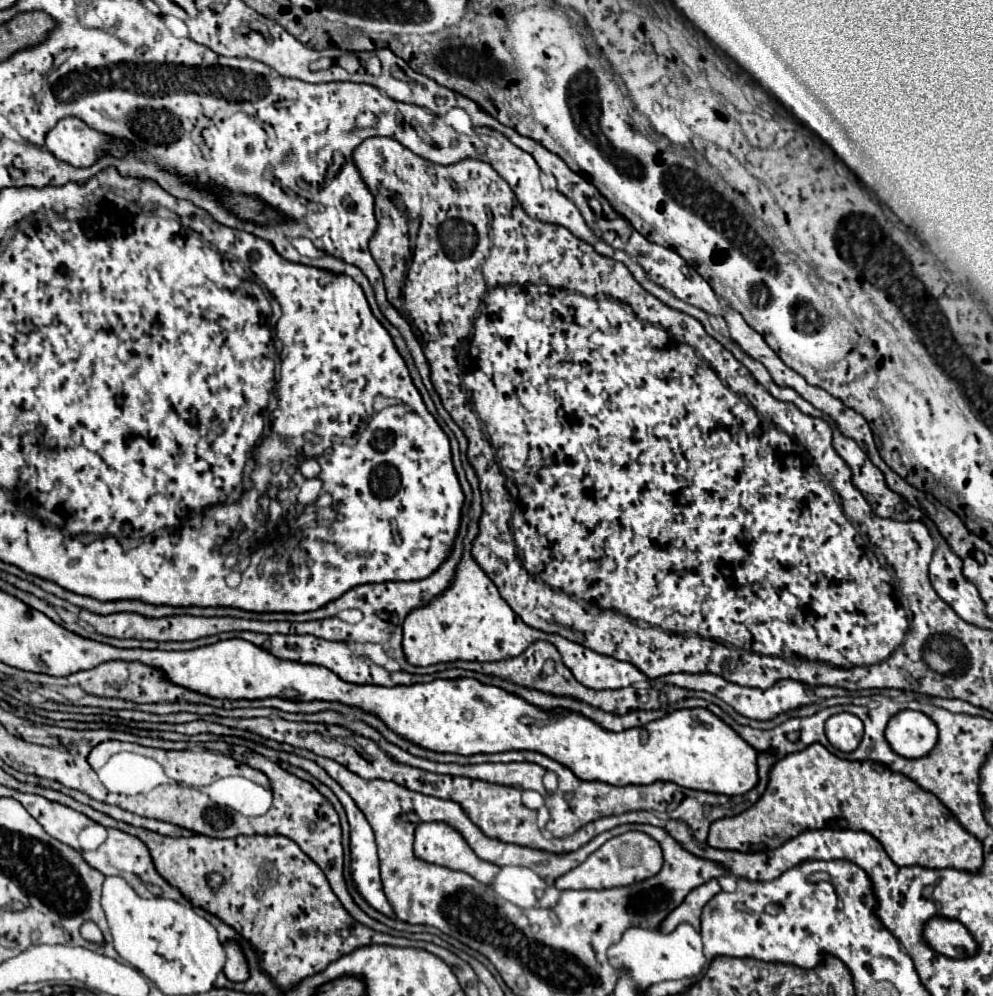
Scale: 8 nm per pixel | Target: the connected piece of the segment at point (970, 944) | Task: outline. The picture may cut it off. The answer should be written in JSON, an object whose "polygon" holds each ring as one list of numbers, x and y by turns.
{"polygon":[[932,917,924,923,922,929,924,941,938,953,954,959,970,957,976,953,976,943,968,929,954,919]]}

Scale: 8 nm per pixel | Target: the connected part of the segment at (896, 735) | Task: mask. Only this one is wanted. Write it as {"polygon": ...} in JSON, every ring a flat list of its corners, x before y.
{"polygon":[[906,709,890,719,884,737,898,755,918,759,934,749,938,741,938,729,928,715]]}

